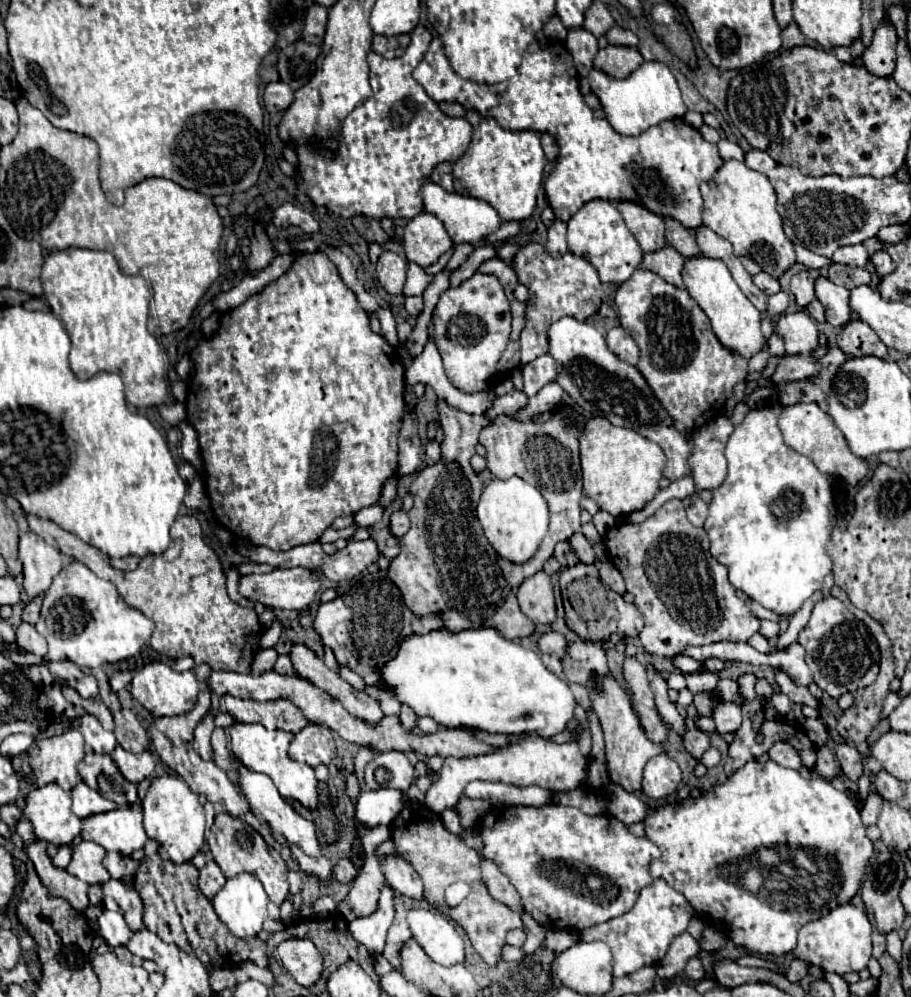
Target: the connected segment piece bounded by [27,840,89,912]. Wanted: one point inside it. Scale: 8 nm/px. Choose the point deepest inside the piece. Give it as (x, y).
(60, 883)

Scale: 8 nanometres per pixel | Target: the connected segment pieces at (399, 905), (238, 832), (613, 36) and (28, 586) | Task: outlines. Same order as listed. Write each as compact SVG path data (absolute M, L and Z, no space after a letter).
M395 898L395 908L397 908L397 914L395 914L395 920L389 928L389 934L387 934L387 944L385 944L385 950L383 950L383 956L391 962L393 970L399 972L399 950L403 950L403 942L407 942L407 938L413 938L409 926L407 926L407 910L403 906L403 902L399 898Z
M217 814L215 816L215 824L211 826L207 844L211 848L211 854L213 854L215 862L217 862L217 866L223 870L223 874L227 878L235 878L237 874L249 872L249 874L255 874L261 880L267 896L275 904L281 904L287 898L287 894L289 894L287 864L283 862L279 852L269 848L265 844L265 840L261 838L261 834L257 834L247 822L237 820L233 816L229 816L229 814Z
M613 26L609 32L607 32L607 40L609 44L615 44L615 46L629 46L629 48L635 48L639 44L639 38L631 32L631 30L625 30L621 26Z
M35 532L21 534L19 560L23 562L23 576L25 576L23 588L31 598L45 592L51 586L53 578L63 568L61 552L49 546Z

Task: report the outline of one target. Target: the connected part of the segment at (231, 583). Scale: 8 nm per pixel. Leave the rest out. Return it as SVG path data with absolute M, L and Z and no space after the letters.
M231 568L231 570L227 572L227 592L229 592L229 596L231 596L235 602L239 602L241 606L253 606L251 600L243 598L243 596L237 592L237 588L239 588L239 578L241 578L241 574L239 574L235 568Z

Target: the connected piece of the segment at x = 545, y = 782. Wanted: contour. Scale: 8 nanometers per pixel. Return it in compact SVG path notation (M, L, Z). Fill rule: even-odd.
M527 734L525 738L511 742L507 746L501 746L491 754L447 758L439 772L439 780L435 780L435 784L427 790L425 806L431 808L435 814L441 814L445 808L455 808L465 786L473 780L503 782L513 786L539 786L549 792L569 792L579 788L585 790L587 772L589 772L589 758L581 754L579 744L575 740L565 744L555 744L551 740L541 738L539 734Z

